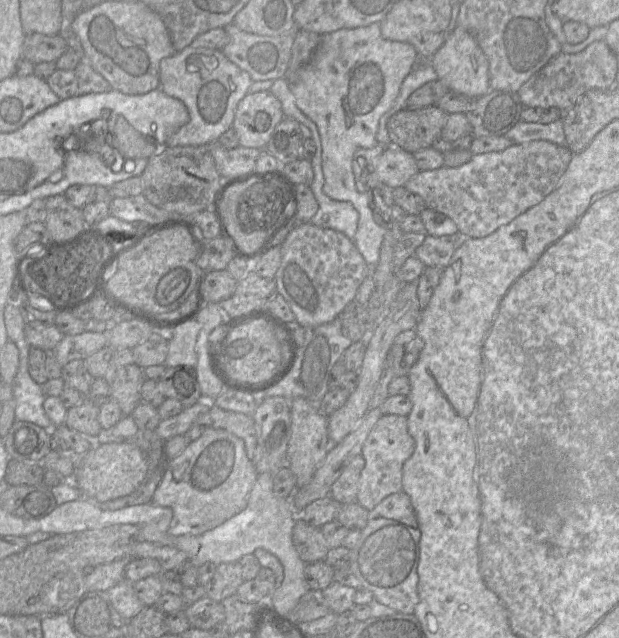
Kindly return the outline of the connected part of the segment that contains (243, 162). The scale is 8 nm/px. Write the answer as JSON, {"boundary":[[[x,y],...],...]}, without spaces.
{"boundary":[[[213,142],[208,145],[198,145],[198,146],[208,146],[208,150],[211,153],[216,169],[222,179],[237,176],[246,172],[253,171],[255,169],[256,161],[260,155],[261,150],[256,148],[246,148],[243,146],[238,146],[233,149],[227,149],[223,147],[220,143]]]}

